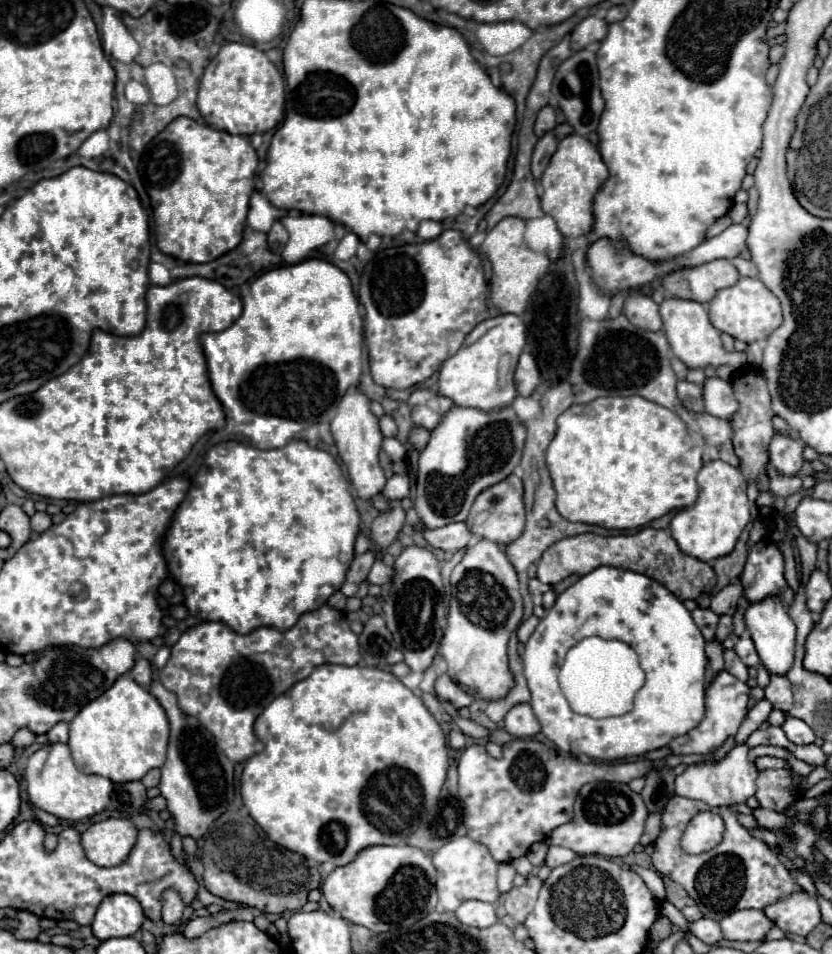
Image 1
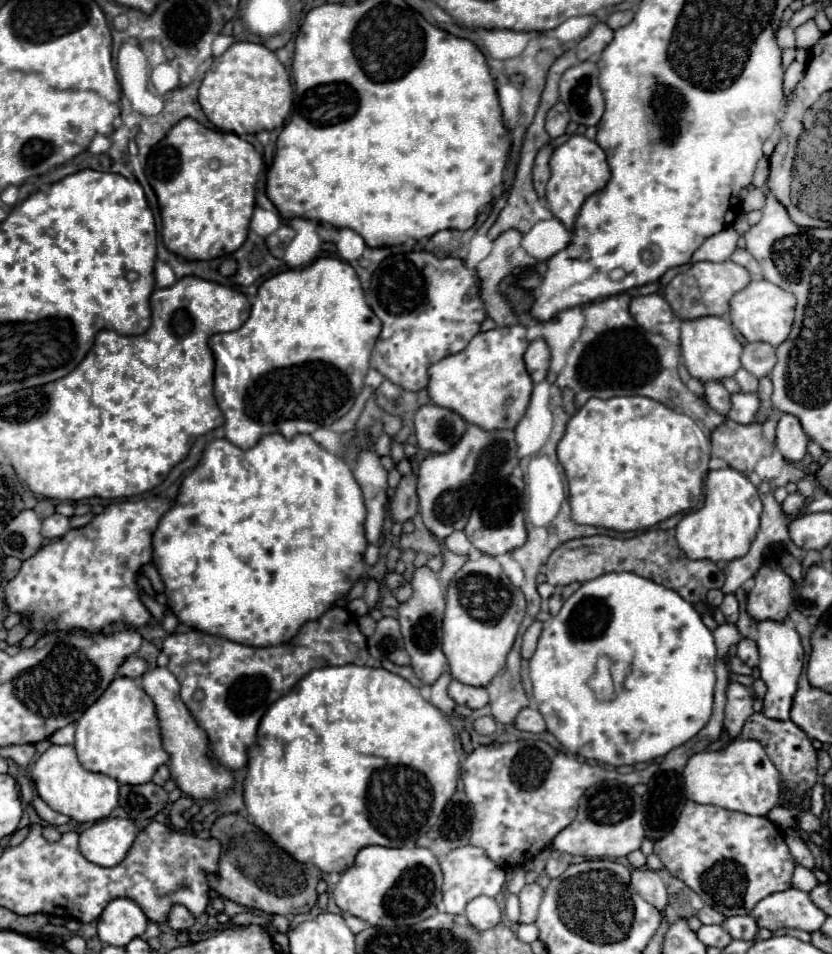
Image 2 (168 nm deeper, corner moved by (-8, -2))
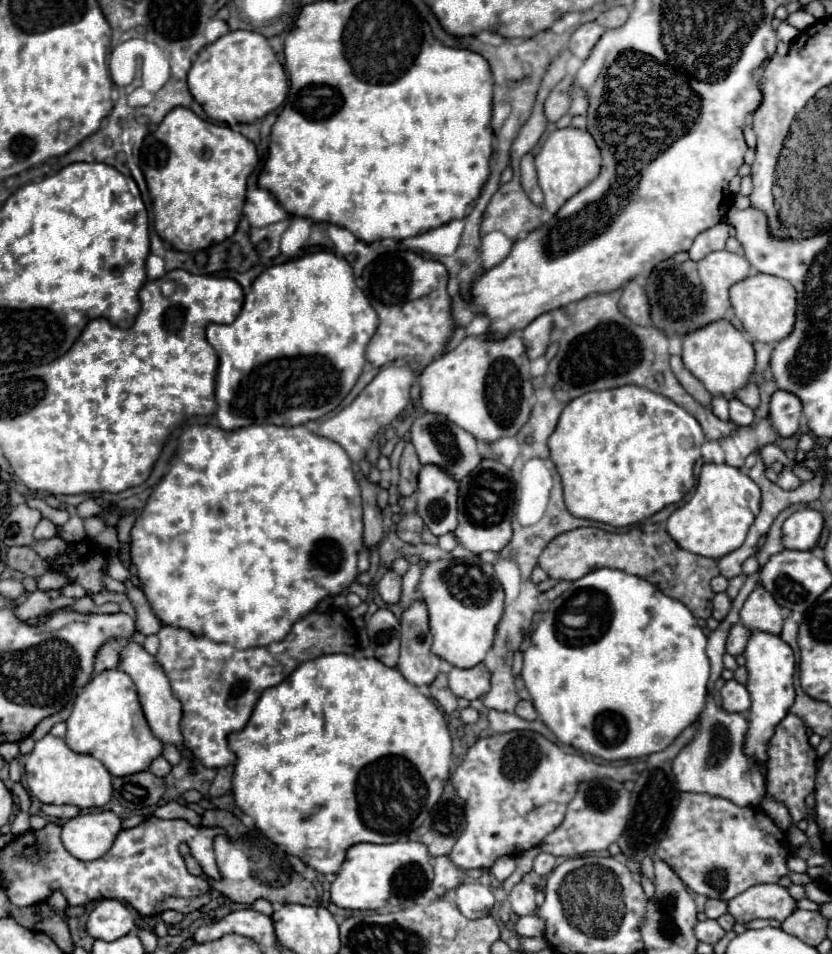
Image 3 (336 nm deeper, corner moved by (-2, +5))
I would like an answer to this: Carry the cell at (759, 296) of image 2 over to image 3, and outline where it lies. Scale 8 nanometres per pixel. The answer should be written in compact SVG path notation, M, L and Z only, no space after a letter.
M757 273L753 277L747 277L739 283L735 283L729 291L729 299L733 305L733 311L737 319L743 323L745 333L759 343L777 343L787 333L791 333L795 323L795 305L797 305L797 293L793 285L781 277L763 275Z

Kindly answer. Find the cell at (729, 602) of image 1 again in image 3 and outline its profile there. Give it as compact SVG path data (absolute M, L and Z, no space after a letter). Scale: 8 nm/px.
M717 593L713 599L713 617L721 621L729 613L729 609L731 609L731 599L727 597L727 593Z

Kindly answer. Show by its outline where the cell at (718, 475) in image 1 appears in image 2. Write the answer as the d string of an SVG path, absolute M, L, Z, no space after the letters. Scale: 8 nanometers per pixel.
M733 468L709 470L705 480L705 502L699 510L681 518L675 526L675 540L691 560L707 558L713 562L729 562L741 558L757 534L761 508L763 504L759 492L745 474Z

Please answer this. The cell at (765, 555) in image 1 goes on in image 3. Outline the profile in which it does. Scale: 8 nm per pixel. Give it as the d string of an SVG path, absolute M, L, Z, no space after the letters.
M757 583L741 609L741 621L747 629L763 629L767 633L781 633L783 609L777 605L773 595Z

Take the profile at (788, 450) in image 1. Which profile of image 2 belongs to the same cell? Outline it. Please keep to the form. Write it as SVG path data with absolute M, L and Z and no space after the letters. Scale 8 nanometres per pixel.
M783 412L781 420L777 424L777 442L775 442L775 446L783 454L783 458L789 462L803 460L803 456L807 454L807 442L809 442L809 438L803 432L797 416Z

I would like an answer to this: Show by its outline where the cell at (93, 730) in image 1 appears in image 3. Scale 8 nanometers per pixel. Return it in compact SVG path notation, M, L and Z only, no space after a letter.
M121 669L103 671L83 687L67 719L65 741L71 751L99 759L113 777L147 771L151 761L163 753L163 743L151 733L145 721L135 683Z

